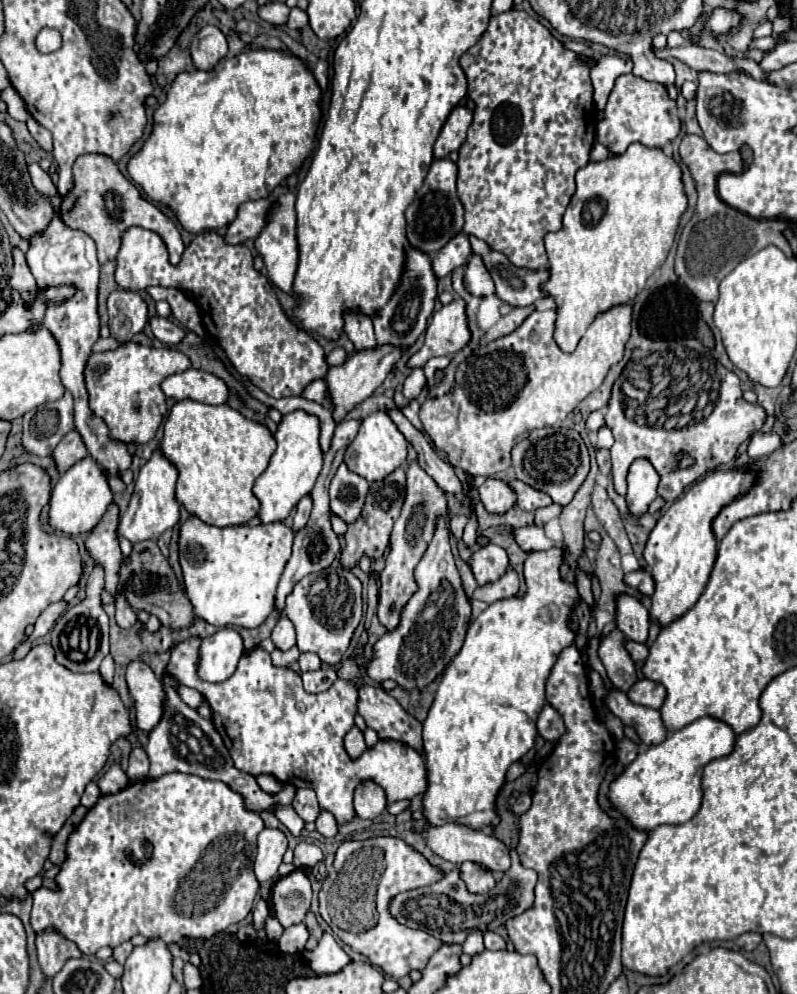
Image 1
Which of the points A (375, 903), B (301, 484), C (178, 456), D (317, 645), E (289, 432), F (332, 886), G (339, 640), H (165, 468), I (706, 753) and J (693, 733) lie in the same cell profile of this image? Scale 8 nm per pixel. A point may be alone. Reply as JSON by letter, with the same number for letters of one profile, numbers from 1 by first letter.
{"A":1,"B":2,"C":3,"D":4,"E":2,"F":1,"G":4,"H":5,"I":6,"J":6}

